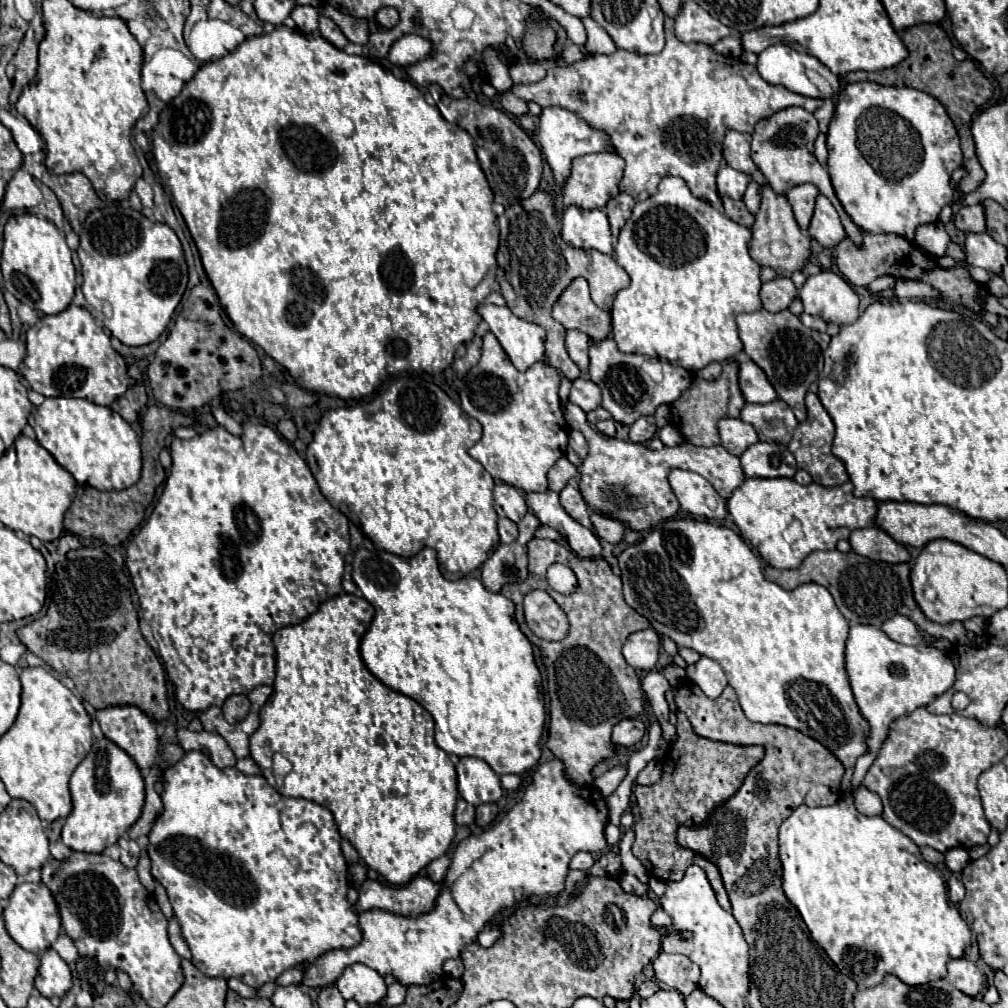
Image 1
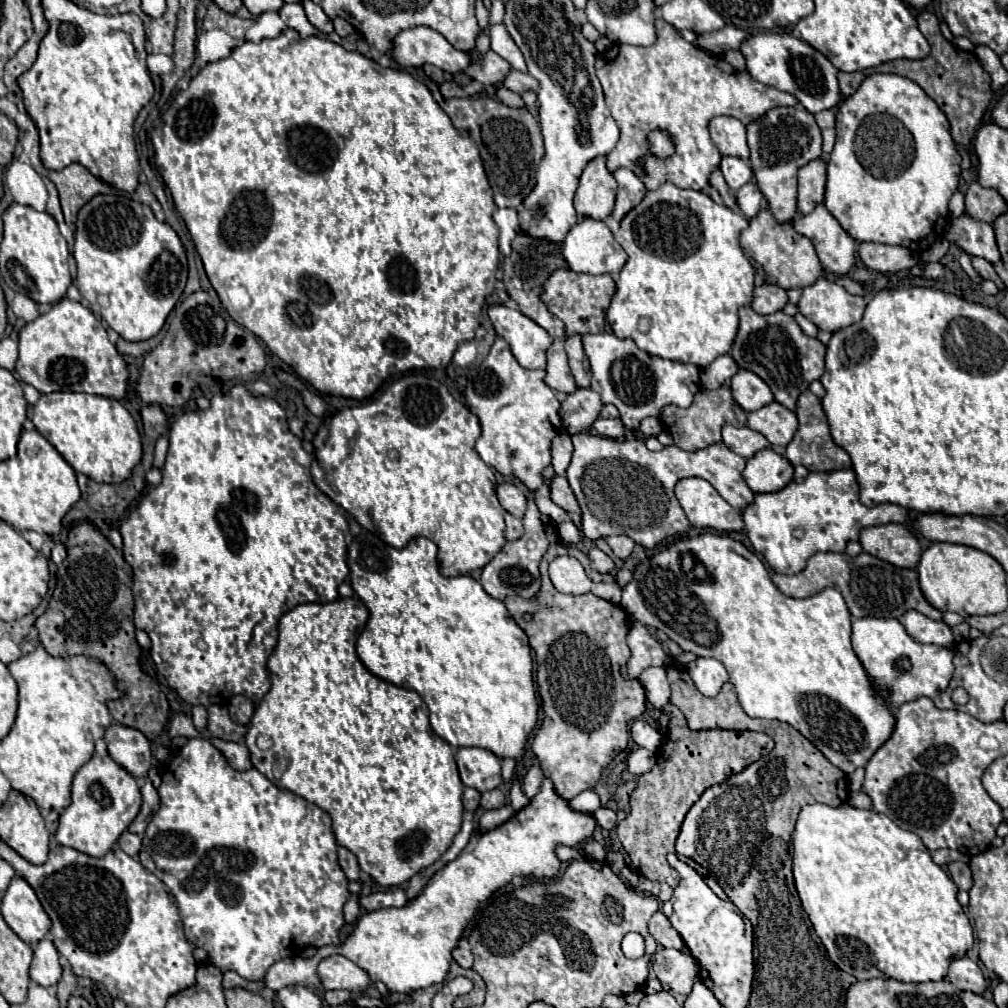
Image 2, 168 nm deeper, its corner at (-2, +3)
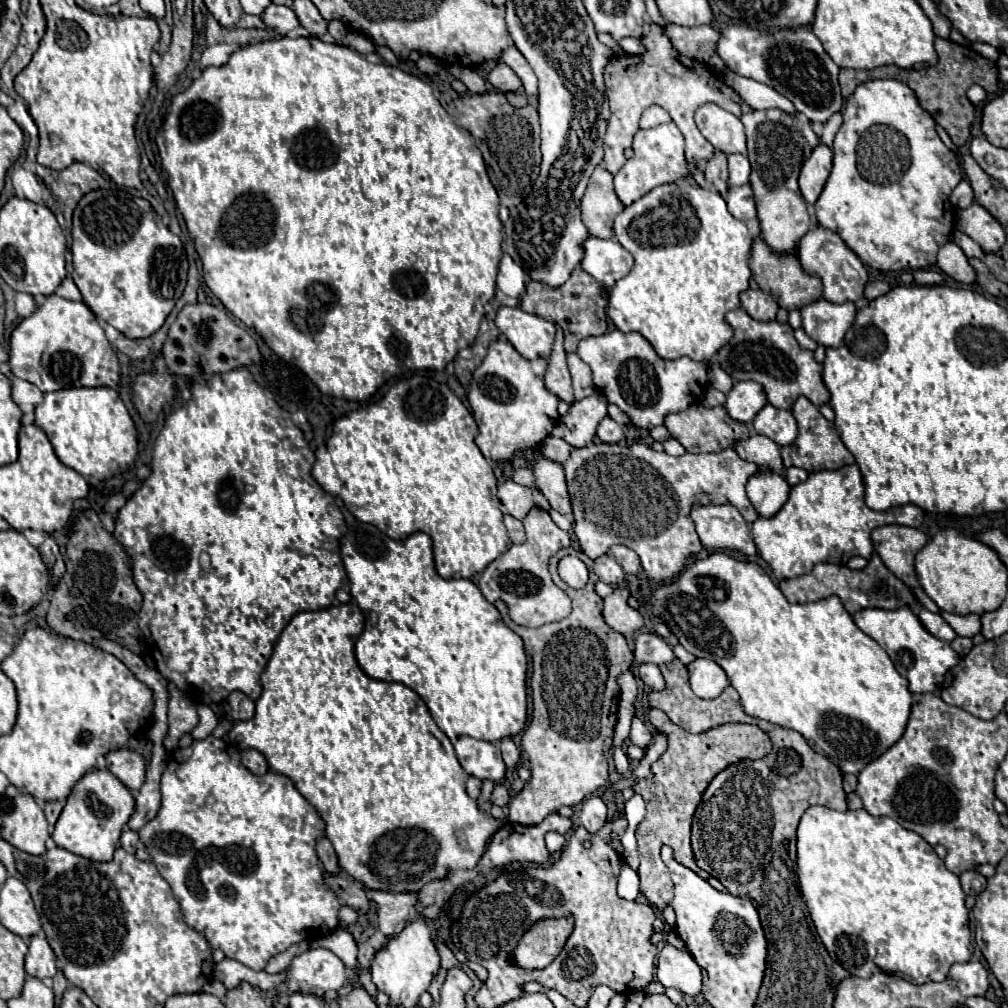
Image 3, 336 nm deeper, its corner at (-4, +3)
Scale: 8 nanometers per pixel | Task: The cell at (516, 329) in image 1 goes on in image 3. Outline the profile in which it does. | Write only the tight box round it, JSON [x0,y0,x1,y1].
[494,307,556,359]

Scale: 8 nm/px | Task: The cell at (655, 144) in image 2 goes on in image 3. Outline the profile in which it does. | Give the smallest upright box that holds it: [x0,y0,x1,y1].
[614,121,690,205]

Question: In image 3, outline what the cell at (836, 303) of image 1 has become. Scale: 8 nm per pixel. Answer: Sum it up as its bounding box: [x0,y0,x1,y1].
[800,299,856,347]

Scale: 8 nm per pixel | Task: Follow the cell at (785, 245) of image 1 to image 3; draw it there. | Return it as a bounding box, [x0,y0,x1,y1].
[750,237,822,311]

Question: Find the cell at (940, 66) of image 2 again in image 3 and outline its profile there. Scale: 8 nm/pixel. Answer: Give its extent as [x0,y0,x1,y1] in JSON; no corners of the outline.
[840,37,998,147]

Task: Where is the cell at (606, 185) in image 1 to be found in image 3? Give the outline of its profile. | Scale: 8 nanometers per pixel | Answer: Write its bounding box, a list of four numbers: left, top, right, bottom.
[580,167,624,239]

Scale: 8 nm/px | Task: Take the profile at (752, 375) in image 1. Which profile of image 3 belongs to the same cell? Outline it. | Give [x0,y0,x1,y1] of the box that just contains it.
[726,381,764,423]

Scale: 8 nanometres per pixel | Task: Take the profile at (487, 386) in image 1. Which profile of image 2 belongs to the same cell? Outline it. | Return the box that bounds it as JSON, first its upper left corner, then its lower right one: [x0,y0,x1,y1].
[466,337,562,491]

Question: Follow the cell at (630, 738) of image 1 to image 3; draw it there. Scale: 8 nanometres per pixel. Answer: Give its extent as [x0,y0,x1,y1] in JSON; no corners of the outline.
[630,715,652,749]

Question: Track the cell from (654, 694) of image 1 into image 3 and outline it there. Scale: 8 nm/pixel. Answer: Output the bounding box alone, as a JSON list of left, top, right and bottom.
[638,663,664,691]

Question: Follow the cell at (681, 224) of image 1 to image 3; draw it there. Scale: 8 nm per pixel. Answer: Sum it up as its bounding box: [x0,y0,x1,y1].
[608,183,752,361]

